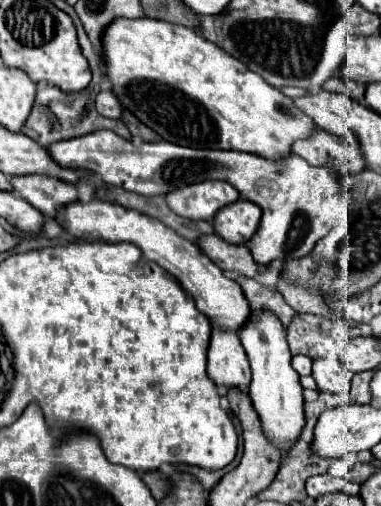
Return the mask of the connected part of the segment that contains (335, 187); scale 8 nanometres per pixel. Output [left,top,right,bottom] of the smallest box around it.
[49,131,349,265]

